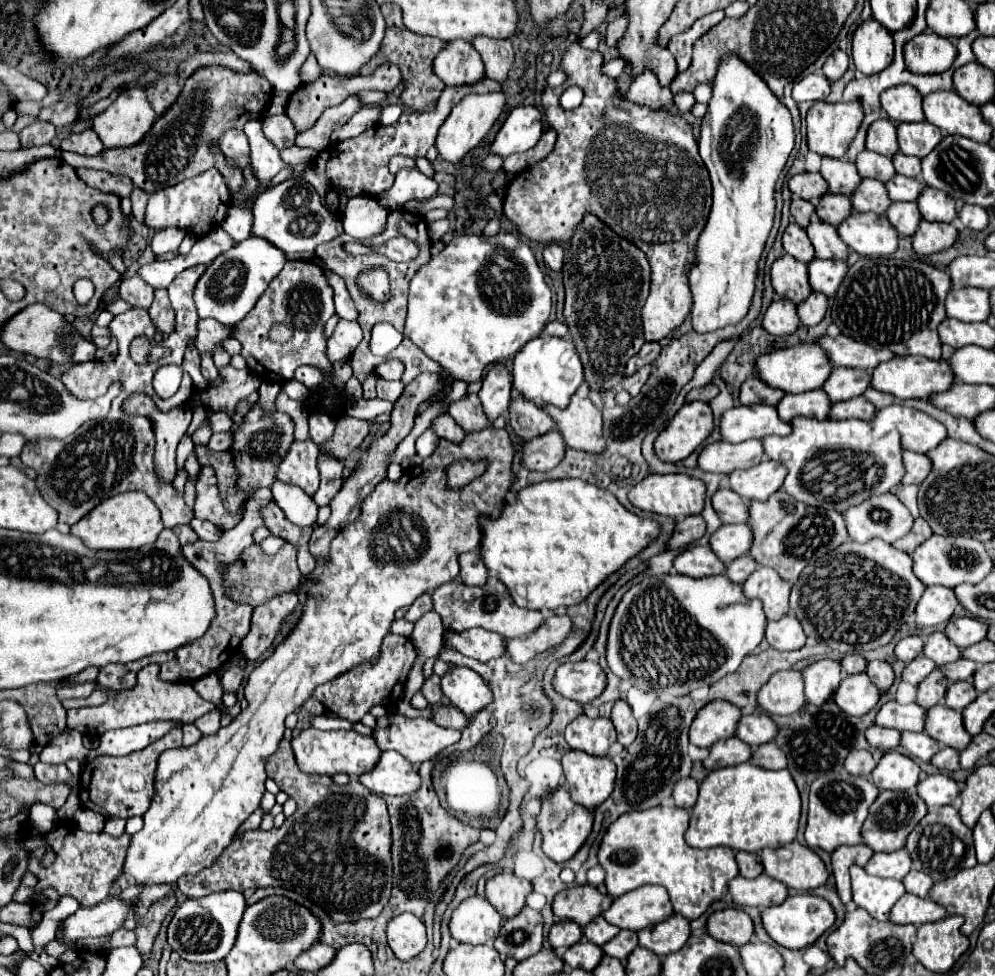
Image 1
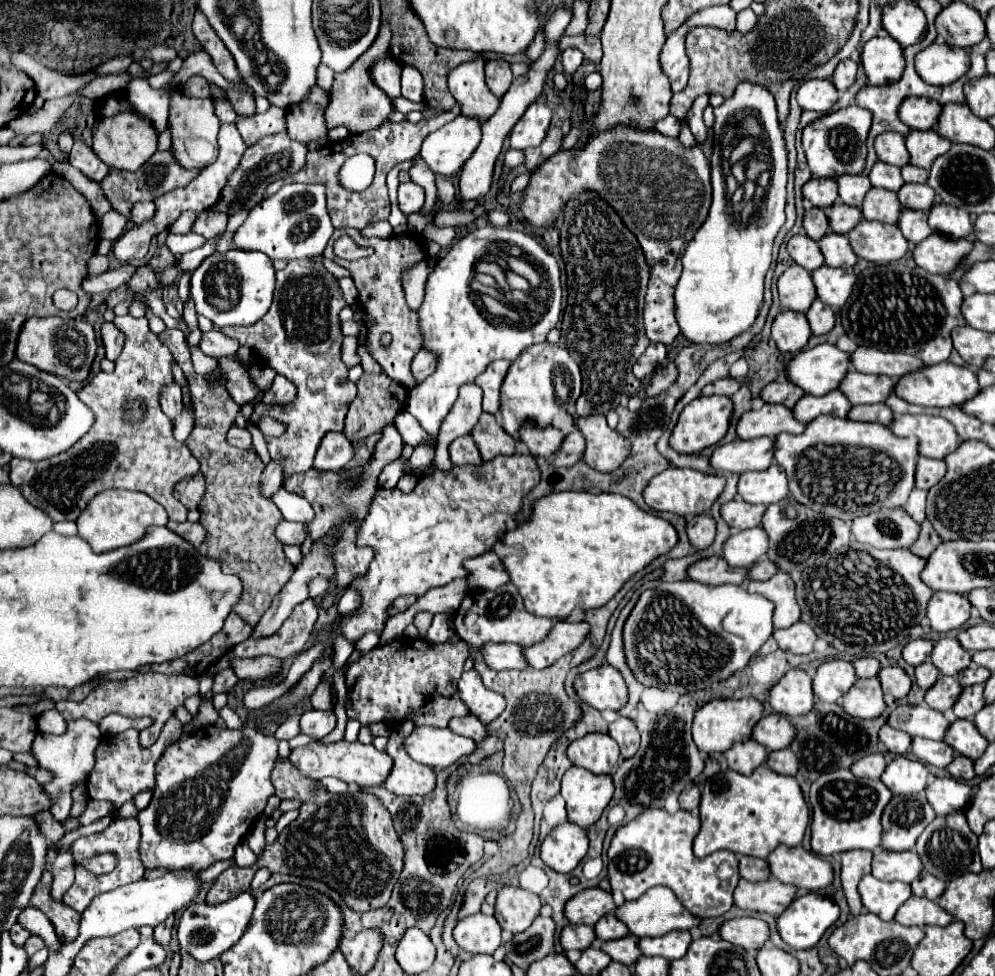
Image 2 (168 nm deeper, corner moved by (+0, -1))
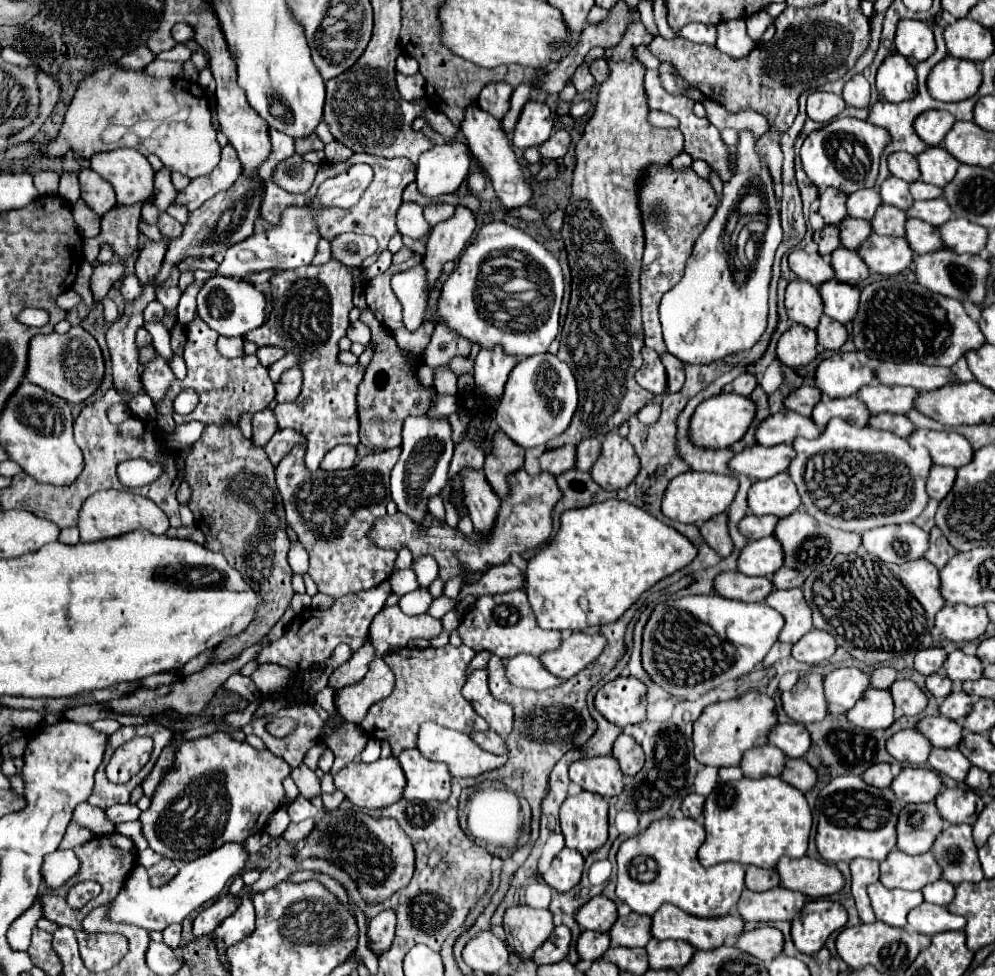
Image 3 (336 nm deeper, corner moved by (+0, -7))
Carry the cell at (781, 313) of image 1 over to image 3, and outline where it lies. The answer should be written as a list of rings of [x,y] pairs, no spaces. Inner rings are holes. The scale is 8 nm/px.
[[[796,324],[790,330],[786,330],[780,340],[778,340],[778,348],[776,348],[778,360],[786,366],[792,368],[800,368],[810,364],[816,356],[816,332],[812,330],[804,330],[804,326]]]

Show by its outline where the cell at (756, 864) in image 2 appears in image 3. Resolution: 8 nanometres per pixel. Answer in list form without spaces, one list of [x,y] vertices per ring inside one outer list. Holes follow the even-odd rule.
[[[748,866],[746,870],[746,888],[754,892],[764,892],[774,886],[780,886],[780,876],[776,870],[764,870],[756,866]]]

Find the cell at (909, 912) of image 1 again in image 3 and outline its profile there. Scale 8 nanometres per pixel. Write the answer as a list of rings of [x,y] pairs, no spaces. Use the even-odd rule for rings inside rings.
[[[922,902],[908,914],[908,930],[934,936],[946,930],[964,930],[966,918],[950,914],[946,906]]]

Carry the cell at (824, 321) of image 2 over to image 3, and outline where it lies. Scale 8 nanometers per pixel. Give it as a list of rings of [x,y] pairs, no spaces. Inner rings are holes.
[[[822,316],[816,334],[818,334],[820,348],[832,350],[832,352],[838,352],[844,346],[844,342],[848,340],[846,326],[836,322],[836,320],[832,320],[832,318],[828,318],[828,316]]]

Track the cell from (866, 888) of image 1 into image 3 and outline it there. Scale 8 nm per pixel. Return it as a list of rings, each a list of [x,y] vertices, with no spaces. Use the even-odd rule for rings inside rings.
[[[880,882],[872,884],[868,888],[876,918],[886,922],[888,926],[904,928],[906,916],[912,908],[920,906],[924,902],[922,892],[906,892],[906,890],[888,890]]]

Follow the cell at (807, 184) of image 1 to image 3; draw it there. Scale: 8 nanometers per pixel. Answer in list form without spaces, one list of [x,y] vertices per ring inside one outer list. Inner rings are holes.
[[[828,188],[826,192],[820,194],[820,214],[826,220],[826,224],[840,224],[848,212],[846,212],[846,200],[848,196],[842,190]]]

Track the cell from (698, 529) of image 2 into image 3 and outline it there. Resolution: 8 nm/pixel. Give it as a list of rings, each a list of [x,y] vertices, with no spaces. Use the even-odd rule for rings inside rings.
[[[718,514],[716,518],[704,522],[704,526],[700,528],[702,530],[702,536],[706,540],[706,544],[710,548],[714,548],[722,558],[726,558],[732,550],[734,550],[734,544],[732,544],[732,538],[728,534],[728,514]]]

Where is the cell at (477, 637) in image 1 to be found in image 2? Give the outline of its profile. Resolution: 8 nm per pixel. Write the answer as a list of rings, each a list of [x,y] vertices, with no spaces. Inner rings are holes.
[[[486,642],[480,648],[480,654],[484,656],[484,662],[492,670],[506,670],[506,668],[526,668],[526,660],[522,656],[522,648],[518,644],[496,644]]]

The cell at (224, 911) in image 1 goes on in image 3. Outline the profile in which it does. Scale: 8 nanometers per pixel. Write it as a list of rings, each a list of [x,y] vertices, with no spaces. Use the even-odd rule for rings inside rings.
[[[244,894],[238,910],[230,918],[226,918],[220,924],[220,928],[216,928],[214,942],[218,950],[226,950],[228,946],[238,944],[246,936],[250,936],[252,932],[254,932],[254,906],[250,894]]]

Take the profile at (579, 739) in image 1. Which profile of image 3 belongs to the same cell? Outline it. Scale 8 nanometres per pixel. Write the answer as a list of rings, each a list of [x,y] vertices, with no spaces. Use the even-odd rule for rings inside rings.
[[[596,756],[582,758],[570,766],[570,780],[580,784],[582,790],[600,794],[604,798],[612,798],[622,794],[622,770],[612,756]]]

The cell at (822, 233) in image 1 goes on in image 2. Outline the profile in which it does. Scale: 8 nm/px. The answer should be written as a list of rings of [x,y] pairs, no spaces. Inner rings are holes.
[[[828,232],[828,234],[824,234],[824,240],[818,240],[818,246],[820,246],[828,266],[852,268],[858,260],[858,256],[852,252],[848,238],[844,234]]]

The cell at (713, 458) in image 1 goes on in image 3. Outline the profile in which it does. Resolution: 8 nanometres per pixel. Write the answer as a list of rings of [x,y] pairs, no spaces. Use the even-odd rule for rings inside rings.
[[[754,444],[730,460],[730,470],[736,474],[746,474],[752,480],[768,480],[788,470],[792,458],[796,458],[796,452],[790,444],[772,448]]]

